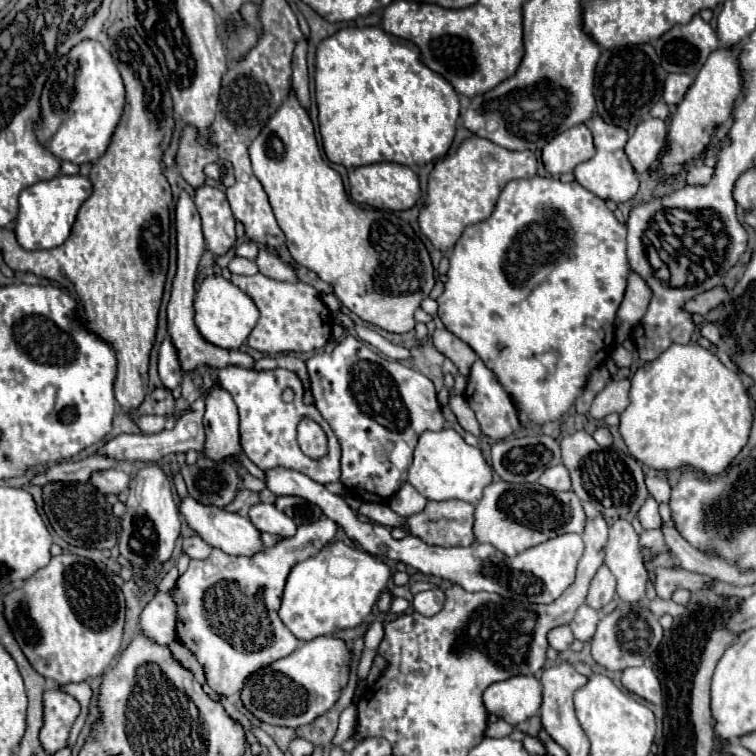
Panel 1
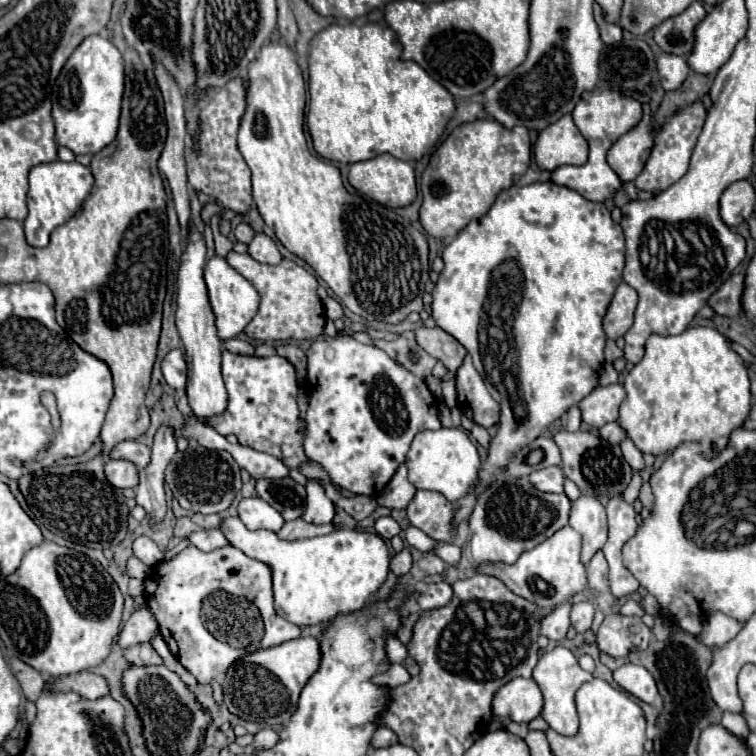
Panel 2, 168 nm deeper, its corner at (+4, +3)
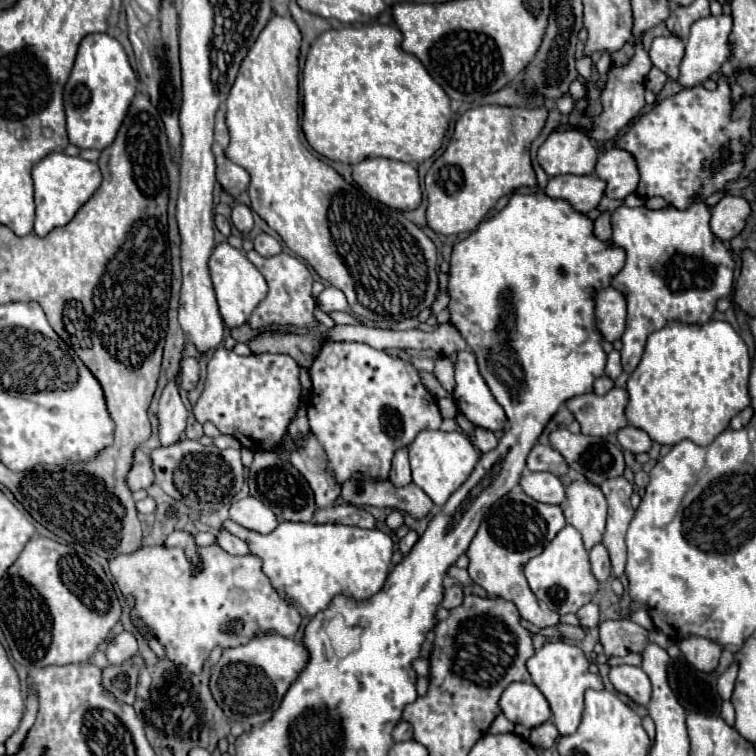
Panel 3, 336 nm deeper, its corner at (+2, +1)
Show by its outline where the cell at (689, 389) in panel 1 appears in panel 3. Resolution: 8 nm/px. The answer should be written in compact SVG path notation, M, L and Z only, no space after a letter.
M715 320L707 324L671 322L647 338L643 358L627 380L629 404L625 408L625 416L631 426L645 430L649 438L657 444L675 446L681 440L691 440L699 446L707 446L723 430L729 428L729 422L735 414L739 414L743 408L751 404L749 374L751 358L747 346L729 322Z

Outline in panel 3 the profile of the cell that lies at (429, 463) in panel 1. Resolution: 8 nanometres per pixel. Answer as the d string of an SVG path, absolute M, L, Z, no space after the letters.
M423 430L415 442L409 446L409 460L413 472L413 484L417 484L437 508L441 508L449 496L469 478L479 454L465 432L443 432L443 430Z

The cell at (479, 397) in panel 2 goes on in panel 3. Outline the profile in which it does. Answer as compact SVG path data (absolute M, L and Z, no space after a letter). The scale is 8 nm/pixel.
M469 350L455 356L455 382L455 404L463 416L467 414L467 420L473 426L481 426L491 432L505 428L505 412L489 392L485 380L477 370L475 356Z

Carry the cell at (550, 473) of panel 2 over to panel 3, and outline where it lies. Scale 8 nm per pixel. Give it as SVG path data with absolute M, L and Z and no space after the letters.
M533 472L521 478L521 488L537 502L561 504L565 500L563 482L551 472Z

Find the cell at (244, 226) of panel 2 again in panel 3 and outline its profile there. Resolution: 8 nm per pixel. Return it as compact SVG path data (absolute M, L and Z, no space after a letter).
M237 204L233 208L233 216L231 216L231 222L233 226L241 232L241 234L249 234L253 230L253 212L249 206L243 206L243 204Z

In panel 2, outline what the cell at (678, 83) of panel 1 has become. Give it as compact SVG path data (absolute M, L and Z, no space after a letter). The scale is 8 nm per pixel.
M661 54L657 58L657 72L659 72L659 80L661 80L661 86L665 90L675 90L683 84L683 80L687 78L689 74L689 66L685 62L683 56L677 56L677 54Z

